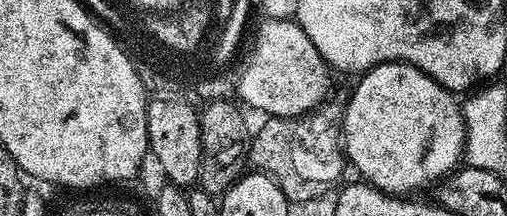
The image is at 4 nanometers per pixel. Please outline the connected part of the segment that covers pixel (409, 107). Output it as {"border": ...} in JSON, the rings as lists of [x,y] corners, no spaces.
{"border":[[[403,61],[377,65],[375,69],[368,69],[361,74],[357,81],[358,86],[346,105],[346,114],[340,117],[344,153],[349,164],[355,165],[375,189],[391,195],[406,195],[409,189],[422,189],[430,184],[433,186],[439,179],[445,178],[452,169],[449,161],[457,157],[459,160],[466,148],[462,105],[454,98],[457,96],[433,81],[424,71]]]}

